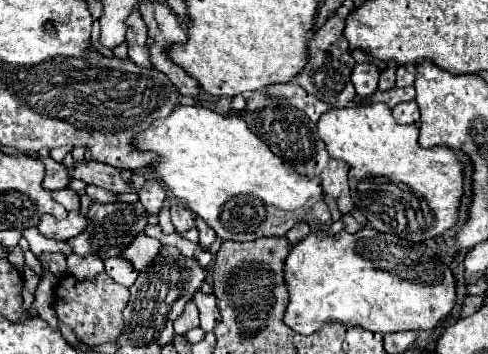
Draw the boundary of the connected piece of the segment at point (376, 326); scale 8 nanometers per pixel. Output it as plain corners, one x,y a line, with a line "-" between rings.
361,228
359,232
355,234
349,234
345,230
341,230
339,234
335,236
319,236
319,234
307,234
303,240
299,240
297,244
291,246
291,252
285,260
285,268
283,268
283,274
285,274
285,286
287,286
287,292
289,292
289,304
287,304
287,310
285,310
285,318
283,322
297,334
313,334
317,332
323,324
327,322
339,322
343,326
361,326
365,330
371,330
371,332
399,332
399,330
429,330
433,328
441,318
445,318
453,304
455,304
455,280
453,280
453,274
451,270
439,260
439,256
429,248
429,246
423,246
423,244
409,244
407,240
401,240
399,236
389,236
389,234
383,234
383,232
377,232
373,228

